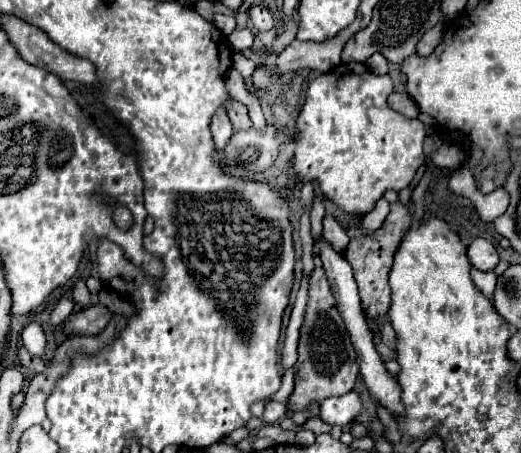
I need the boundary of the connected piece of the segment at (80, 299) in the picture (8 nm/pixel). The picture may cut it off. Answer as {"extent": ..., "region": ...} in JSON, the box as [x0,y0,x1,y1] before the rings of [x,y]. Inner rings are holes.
{"extent":[73,282,91,306],"region":[[[77,282],[75,288],[73,288],[73,298],[79,306],[89,306],[91,304],[91,292],[89,288],[85,286],[85,282]]]}

